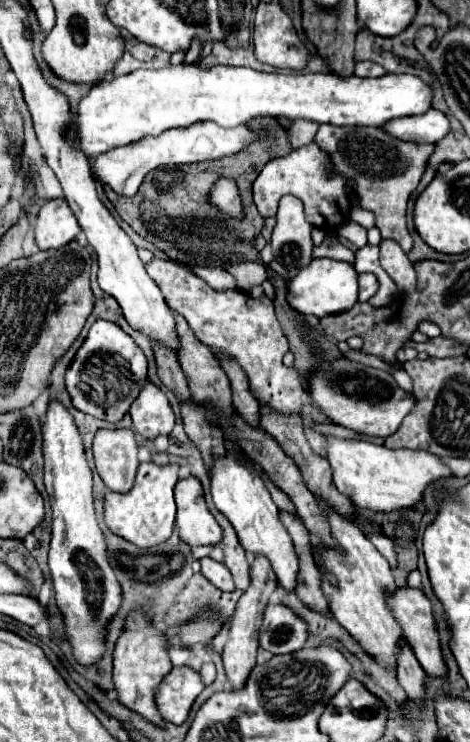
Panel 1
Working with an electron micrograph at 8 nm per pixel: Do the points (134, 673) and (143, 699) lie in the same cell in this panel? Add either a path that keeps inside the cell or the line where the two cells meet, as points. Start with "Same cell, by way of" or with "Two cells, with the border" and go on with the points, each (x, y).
Same cell, by way of (148, 698)

